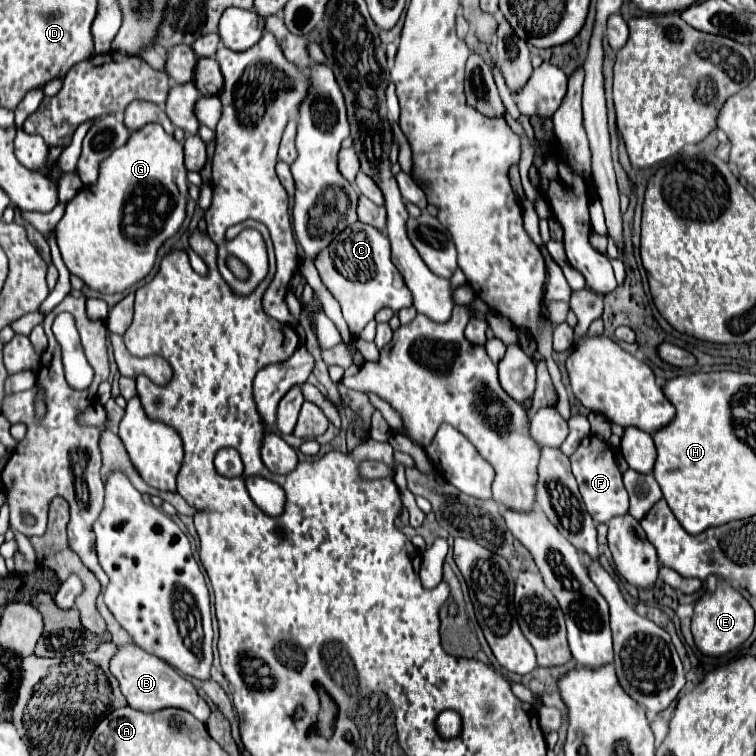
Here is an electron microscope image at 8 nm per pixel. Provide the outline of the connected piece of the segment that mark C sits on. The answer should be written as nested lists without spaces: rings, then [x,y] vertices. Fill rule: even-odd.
[[[360,221],[348,225],[314,263],[322,283],[338,299],[352,335],[358,335],[382,307],[390,307],[396,313],[404,307],[412,307],[412,293],[408,291],[400,271],[390,261],[388,237],[372,225]]]

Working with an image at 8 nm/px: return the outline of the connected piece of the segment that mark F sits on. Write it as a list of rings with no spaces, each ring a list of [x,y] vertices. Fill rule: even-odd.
[[[588,435],[586,439],[582,439],[580,447],[574,451],[570,461],[572,461],[572,473],[580,485],[580,495],[584,499],[584,505],[596,523],[608,523],[612,517],[628,513],[630,507],[628,491],[622,483],[622,473],[616,465],[614,453],[606,441],[598,439],[596,435]]]

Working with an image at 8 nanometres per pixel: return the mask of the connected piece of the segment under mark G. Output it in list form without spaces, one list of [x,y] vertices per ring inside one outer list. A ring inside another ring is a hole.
[[[148,123],[116,149],[110,157],[100,163],[100,175],[94,185],[82,187],[74,199],[66,203],[64,217],[56,225],[56,243],[64,265],[76,277],[80,277],[86,287],[100,293],[122,293],[128,287],[144,279],[154,267],[156,253],[160,245],[172,237],[184,217],[186,217],[186,167],[184,149],[172,135],[168,135],[160,125]]]

